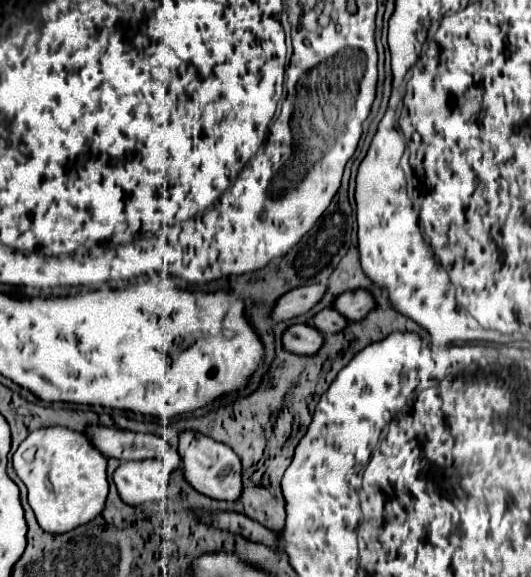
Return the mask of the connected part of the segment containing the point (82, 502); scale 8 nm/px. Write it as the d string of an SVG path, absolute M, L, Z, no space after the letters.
M42 427L20 443L12 459L16 475L28 487L28 503L46 533L76 529L104 509L108 495L106 457L90 445L86 435L66 427Z

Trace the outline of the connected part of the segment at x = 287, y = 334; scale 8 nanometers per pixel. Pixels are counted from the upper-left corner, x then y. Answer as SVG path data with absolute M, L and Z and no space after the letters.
M290 325L282 333L282 347L290 353L302 353L302 355L312 355L318 351L322 343L322 333L318 333L312 325Z

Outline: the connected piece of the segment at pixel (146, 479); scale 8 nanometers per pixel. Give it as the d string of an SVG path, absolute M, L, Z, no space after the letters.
M160 459L122 461L114 471L114 483L120 497L128 505L140 505L146 501L166 501L172 473L164 469Z

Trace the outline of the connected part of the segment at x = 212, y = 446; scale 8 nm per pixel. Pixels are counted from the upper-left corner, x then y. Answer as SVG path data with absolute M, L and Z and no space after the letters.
M184 431L178 439L178 455L184 463L184 477L196 491L222 501L236 501L236 497L240 497L240 459L228 445L218 443L198 431Z

